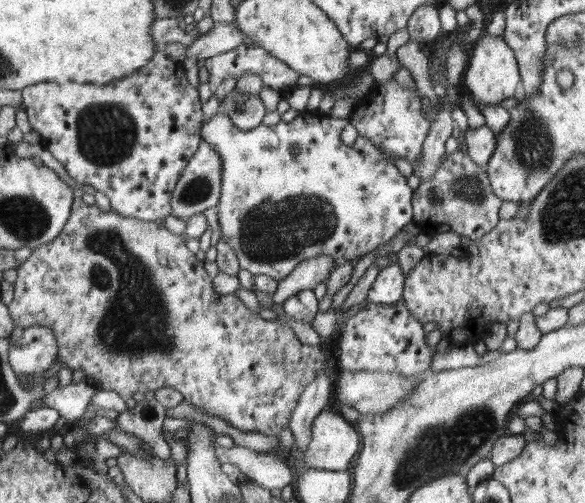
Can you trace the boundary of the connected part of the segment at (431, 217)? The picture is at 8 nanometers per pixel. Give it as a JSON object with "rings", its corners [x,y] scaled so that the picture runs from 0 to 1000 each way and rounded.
{"rings":[[[783,296],[761,310],[742,352],[720,360],[708,378],[706,439],[713,437],[732,469],[769,461],[817,481],[850,449],[858,404],[841,378],[831,336],[817,330],[800,304]]]}

